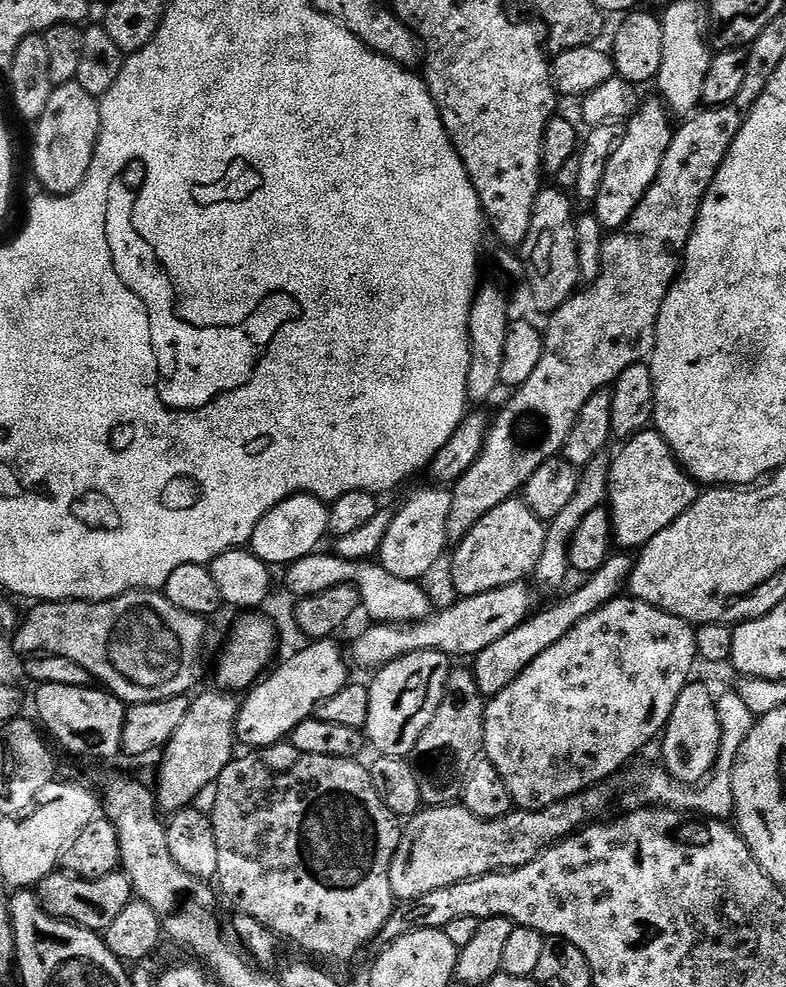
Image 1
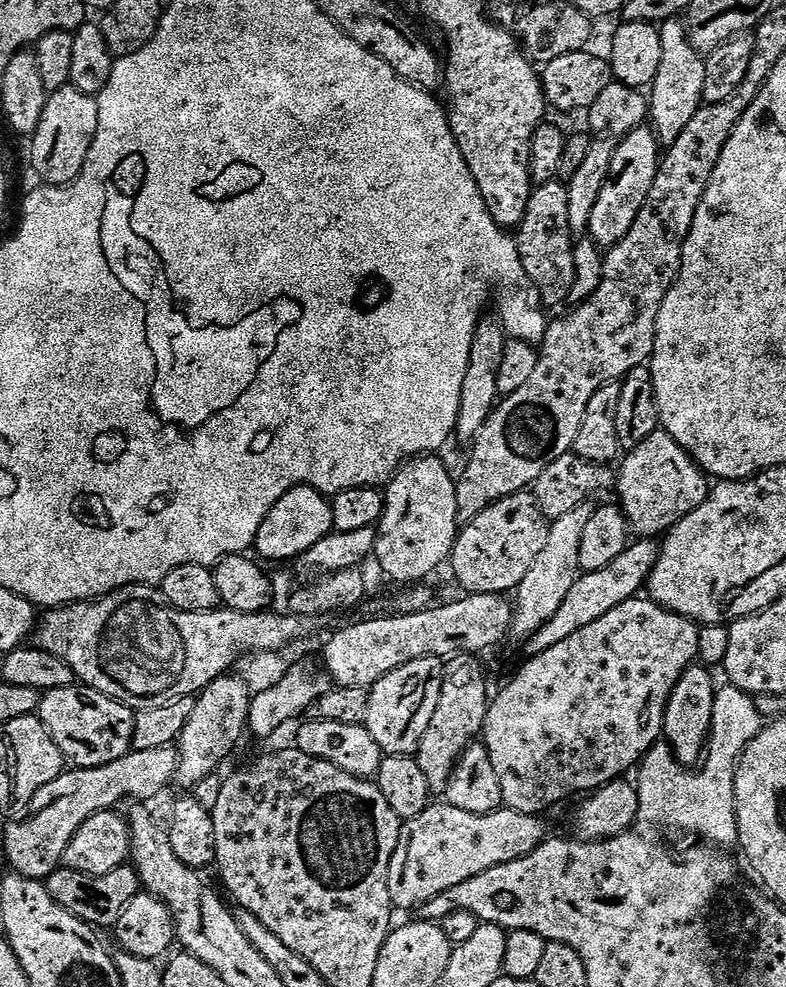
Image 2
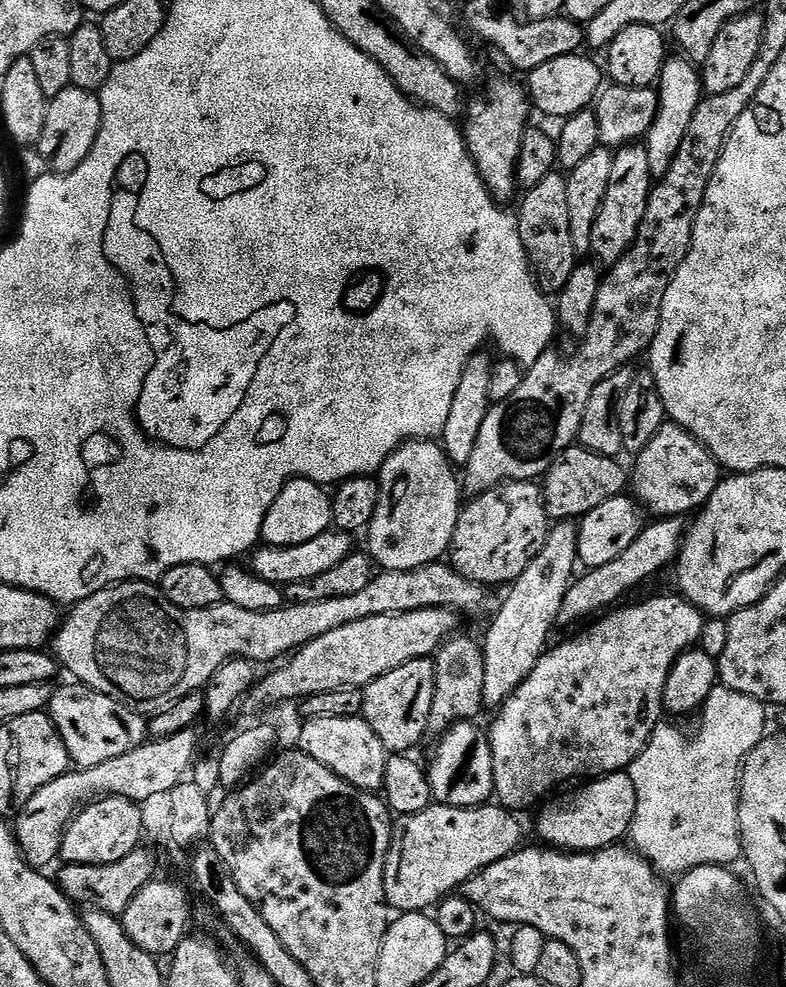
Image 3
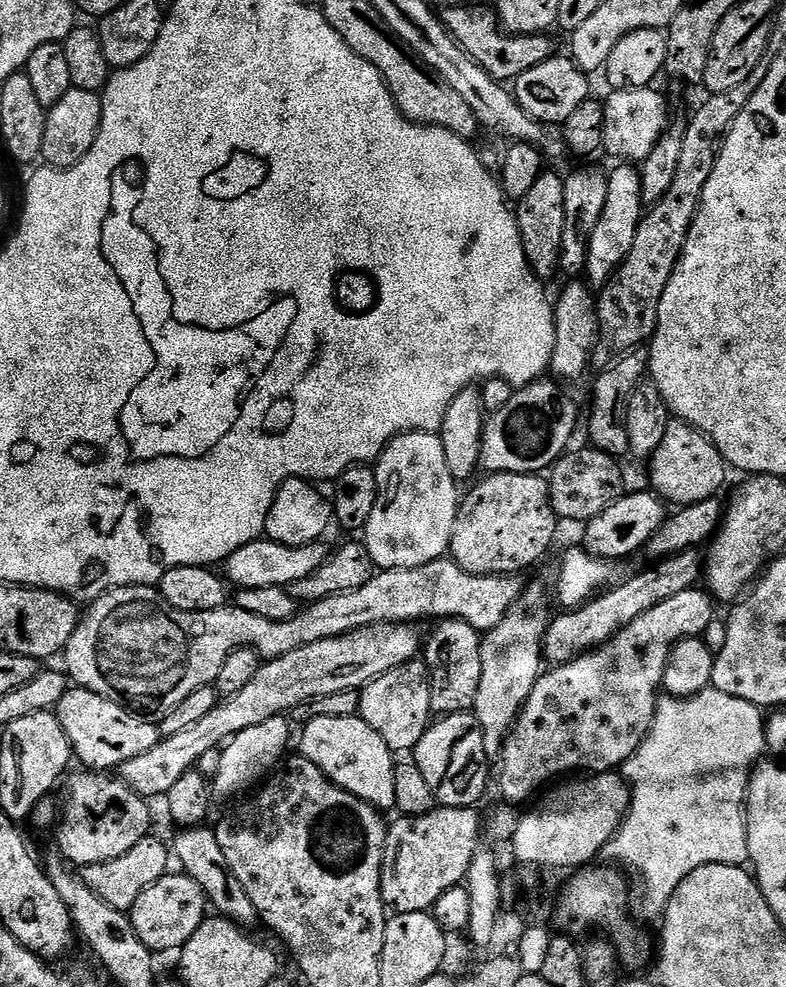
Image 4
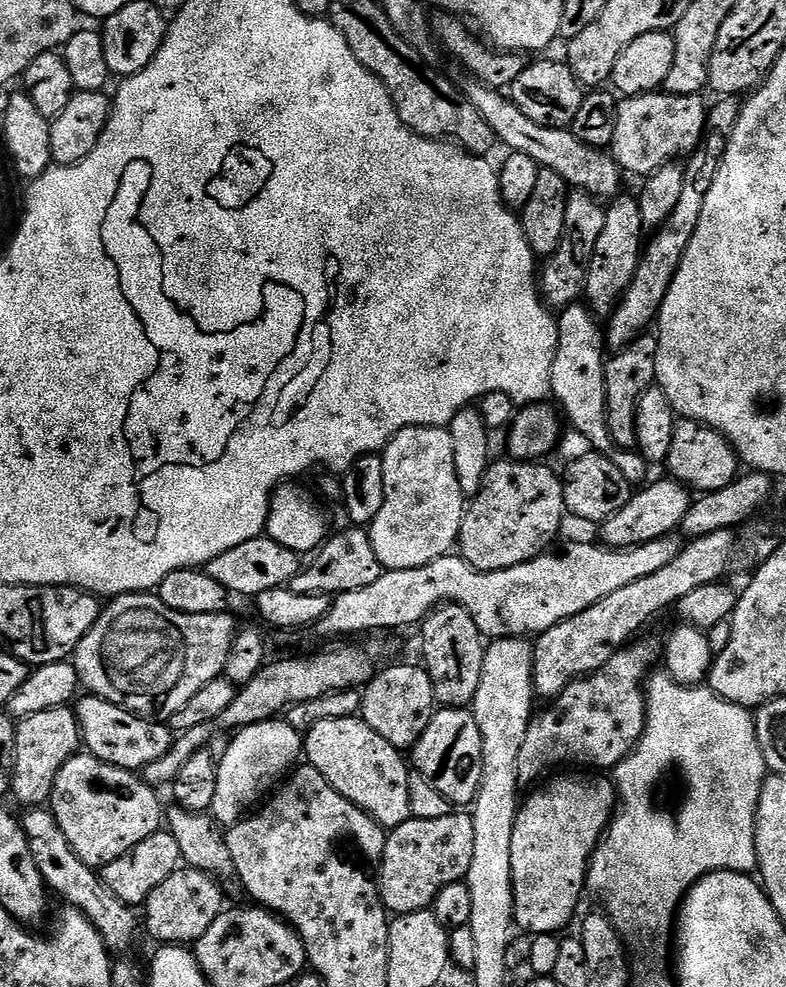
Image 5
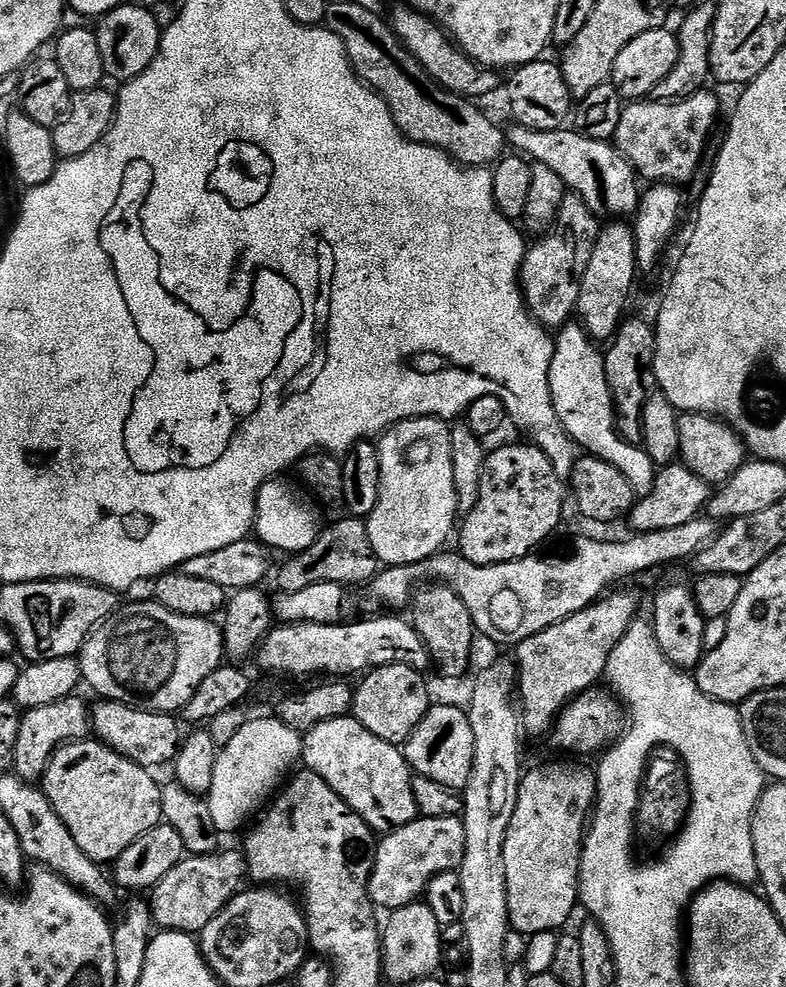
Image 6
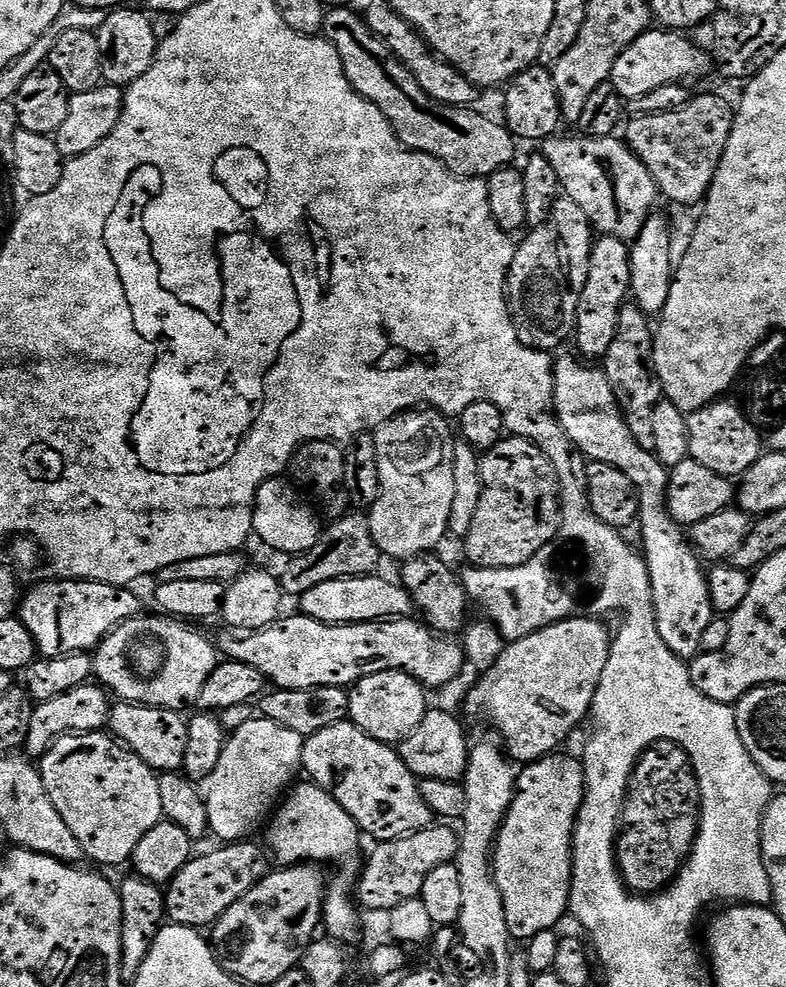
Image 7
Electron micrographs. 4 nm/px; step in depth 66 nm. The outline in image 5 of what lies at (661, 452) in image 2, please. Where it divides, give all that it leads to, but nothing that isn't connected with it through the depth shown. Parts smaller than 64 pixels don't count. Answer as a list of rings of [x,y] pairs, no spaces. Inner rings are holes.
[[[677,419],[674,426],[674,442],[670,442],[670,454],[666,461],[671,479],[677,480],[685,488],[696,494],[722,490],[734,482],[742,465],[740,457],[732,448],[732,443],[721,432],[710,426],[699,424],[696,420]]]

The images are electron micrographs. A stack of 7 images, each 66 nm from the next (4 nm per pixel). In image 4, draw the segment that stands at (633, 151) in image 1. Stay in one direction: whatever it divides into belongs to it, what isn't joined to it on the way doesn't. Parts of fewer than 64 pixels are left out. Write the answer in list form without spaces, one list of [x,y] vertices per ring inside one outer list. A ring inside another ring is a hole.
[[[616,166],[613,172],[607,173],[607,178],[606,206],[602,206],[602,218],[598,218],[598,226],[594,226],[594,234],[588,243],[586,280],[596,290],[611,282],[613,274],[626,262],[638,238],[638,226],[646,211],[642,198],[642,178],[635,167]]]

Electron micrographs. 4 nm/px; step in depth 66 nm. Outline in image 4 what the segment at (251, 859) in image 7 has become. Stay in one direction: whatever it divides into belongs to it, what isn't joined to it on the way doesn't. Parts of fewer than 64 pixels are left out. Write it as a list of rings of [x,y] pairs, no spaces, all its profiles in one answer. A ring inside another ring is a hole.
[[[169,874],[158,878],[154,886],[149,886],[134,902],[131,910],[134,934],[142,938],[142,942],[153,954],[172,952],[184,947],[186,942],[194,935],[194,930],[202,926],[202,922],[209,915],[210,905],[202,886],[194,882],[194,878],[183,874]]]

